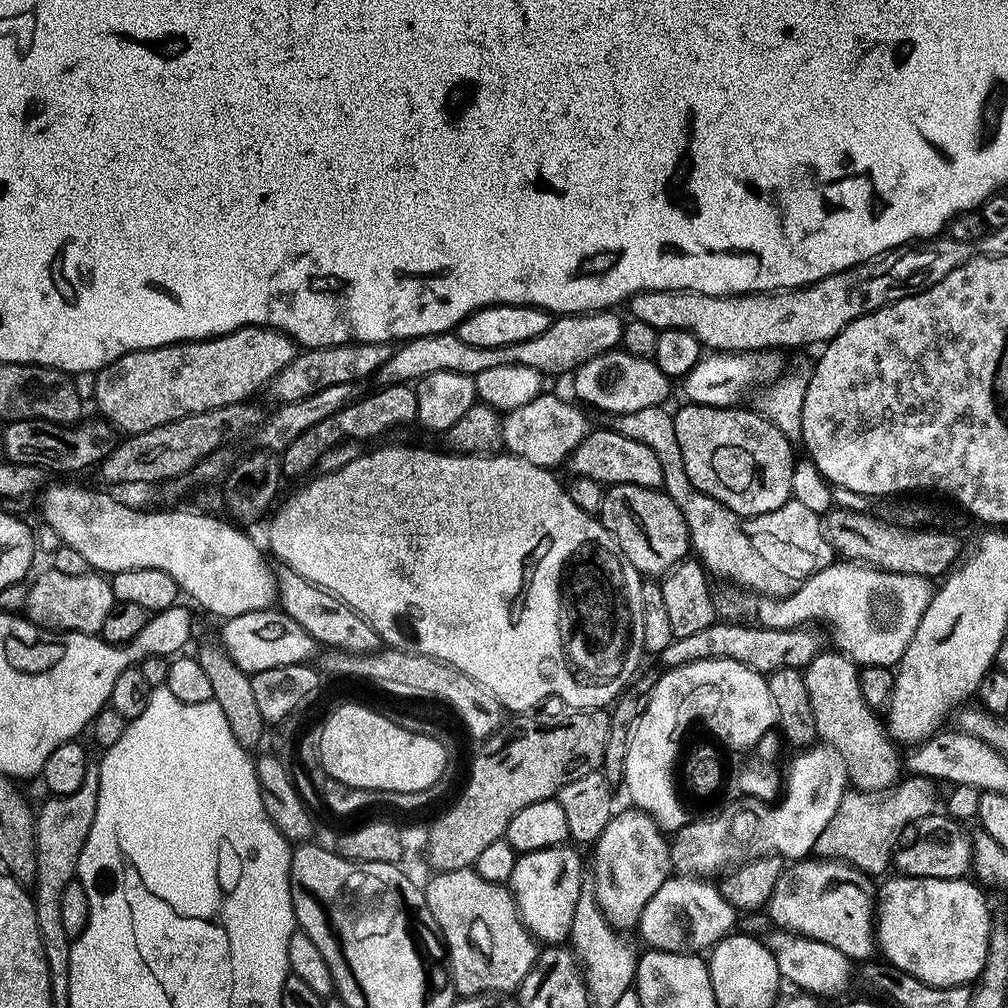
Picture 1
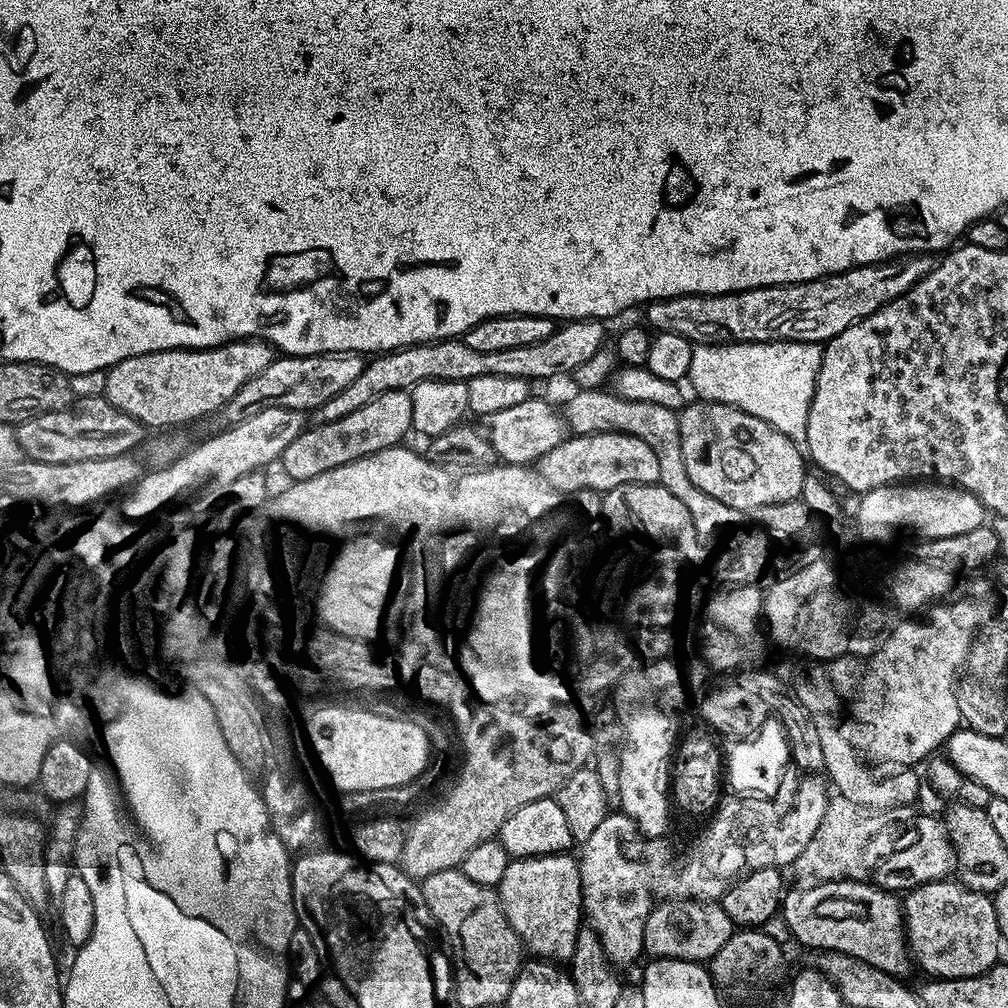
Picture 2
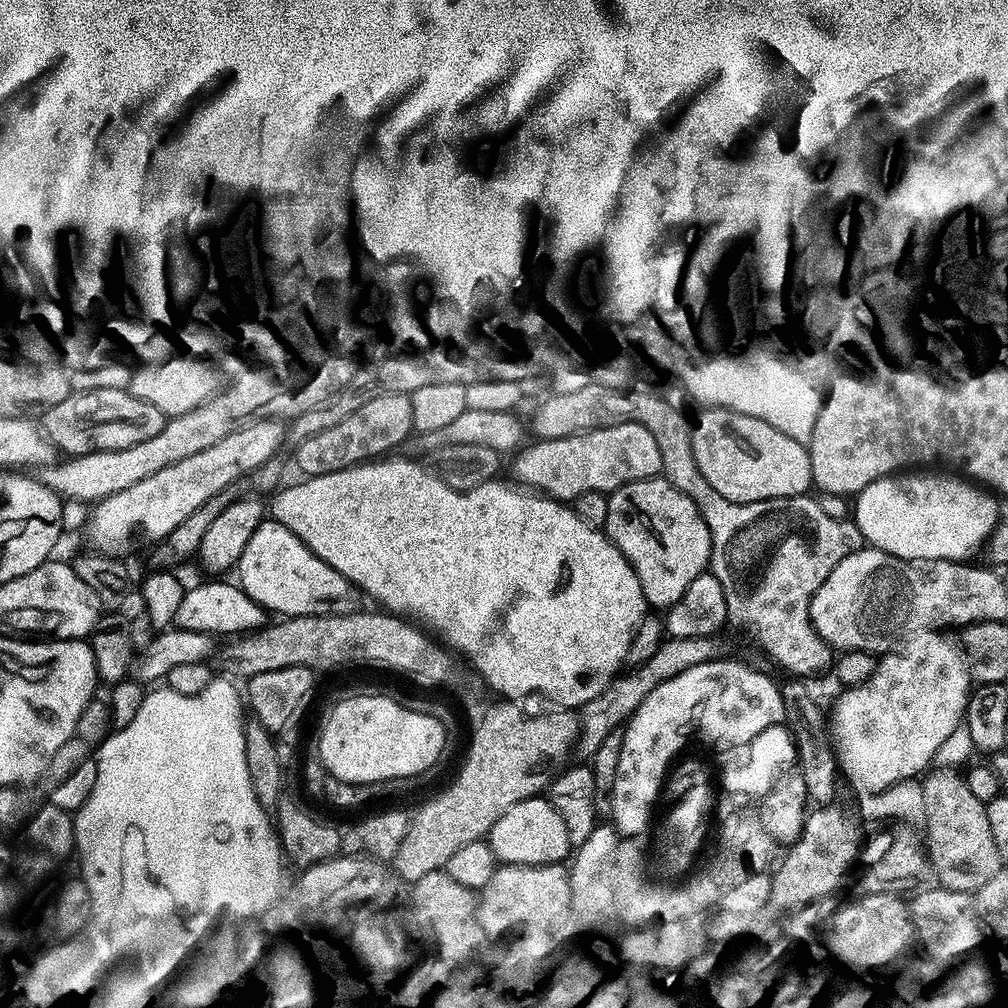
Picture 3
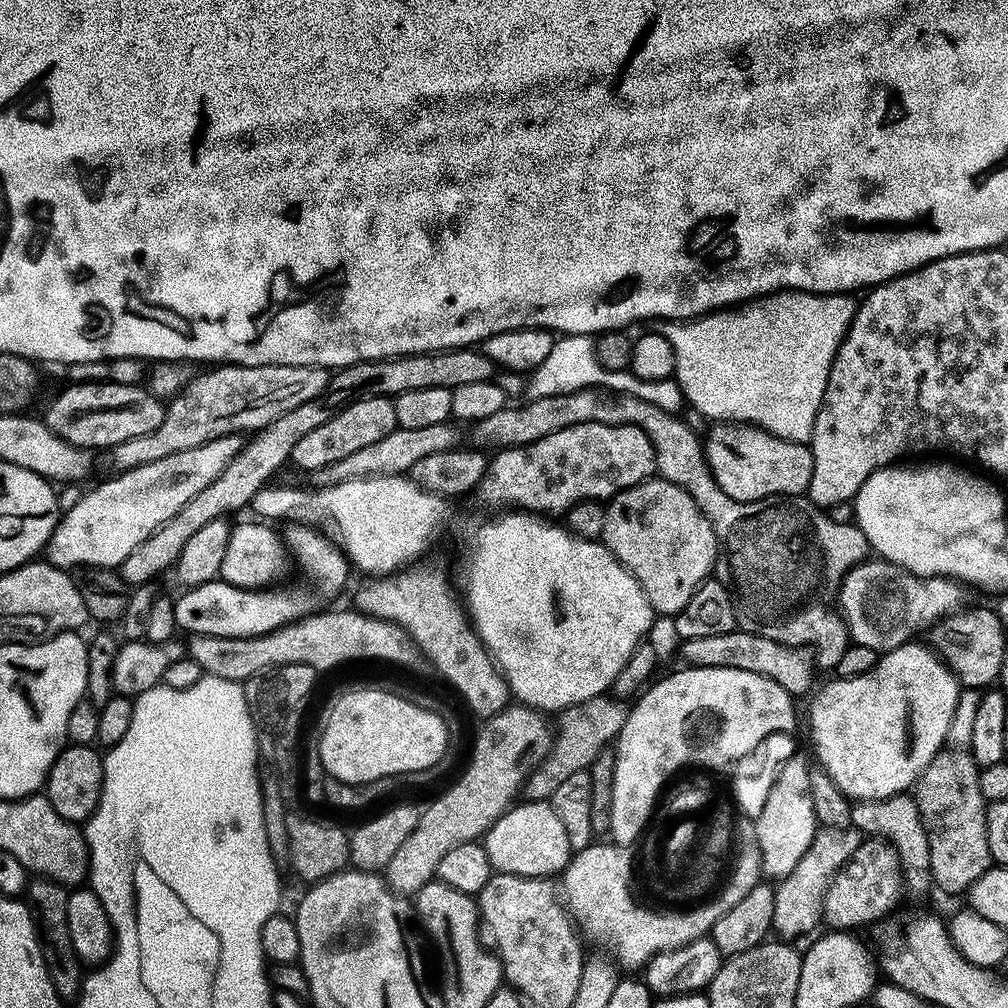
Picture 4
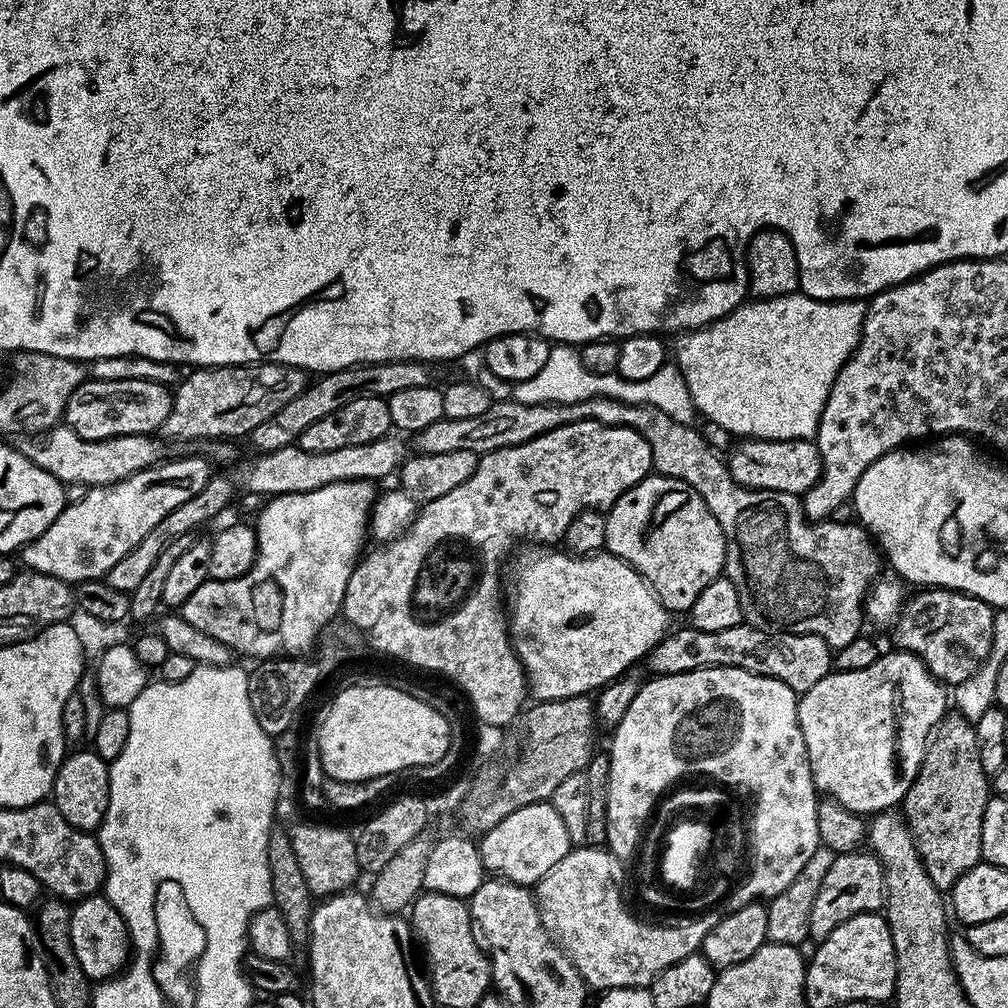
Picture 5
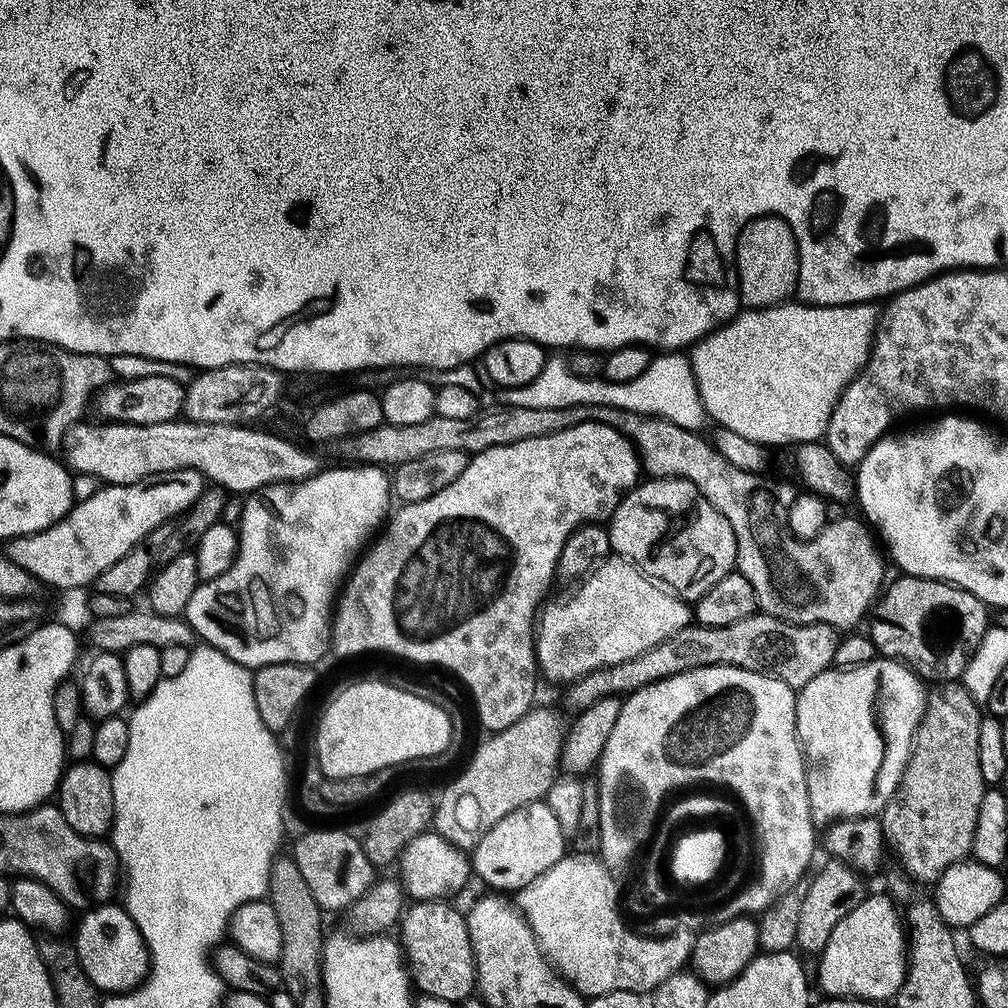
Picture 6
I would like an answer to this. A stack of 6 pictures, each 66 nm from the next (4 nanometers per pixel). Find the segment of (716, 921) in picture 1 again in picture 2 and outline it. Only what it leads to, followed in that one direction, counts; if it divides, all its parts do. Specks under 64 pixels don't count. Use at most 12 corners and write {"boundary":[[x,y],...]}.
{"boundary":[[660,902],[652,958],[708,962],[733,931],[718,902]]}

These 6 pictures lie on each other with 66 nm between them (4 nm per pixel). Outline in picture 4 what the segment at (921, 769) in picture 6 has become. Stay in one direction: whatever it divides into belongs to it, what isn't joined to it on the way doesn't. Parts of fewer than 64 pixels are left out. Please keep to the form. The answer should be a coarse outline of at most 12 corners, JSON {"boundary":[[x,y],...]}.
{"boundary":[[971,751],[914,785],[933,885],[964,894],[992,864]]}

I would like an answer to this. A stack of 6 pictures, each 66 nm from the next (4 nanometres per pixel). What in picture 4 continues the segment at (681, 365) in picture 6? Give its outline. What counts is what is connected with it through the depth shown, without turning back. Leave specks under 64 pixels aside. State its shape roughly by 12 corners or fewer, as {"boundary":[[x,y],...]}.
{"boundary":[[561,335],[527,377],[533,400],[611,388],[685,407],[675,379],[638,380],[606,370],[591,336]]}

